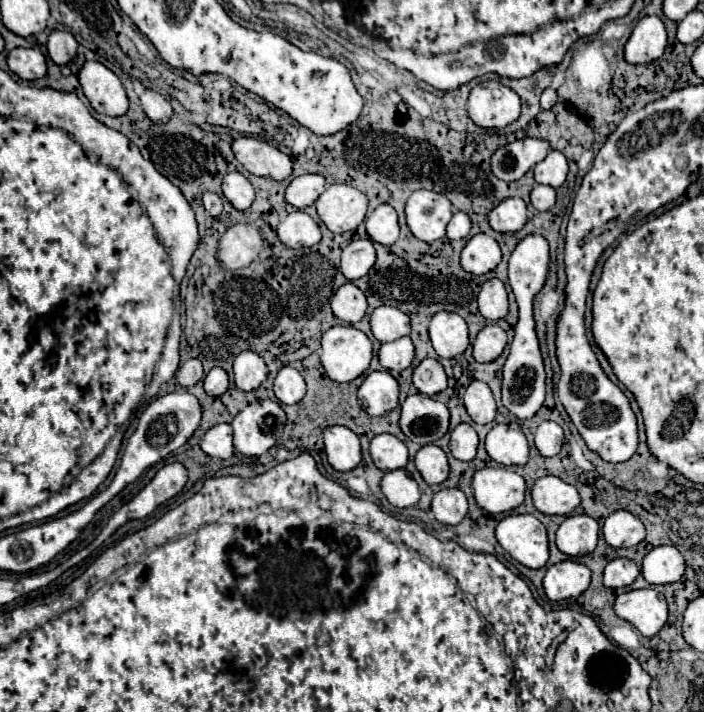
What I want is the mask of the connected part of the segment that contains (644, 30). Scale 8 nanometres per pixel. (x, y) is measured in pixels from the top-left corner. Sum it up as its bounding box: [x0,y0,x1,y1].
[624,16,668,64]

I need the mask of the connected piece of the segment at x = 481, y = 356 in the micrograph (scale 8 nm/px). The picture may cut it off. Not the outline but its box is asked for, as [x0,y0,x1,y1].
[472,324,508,362]

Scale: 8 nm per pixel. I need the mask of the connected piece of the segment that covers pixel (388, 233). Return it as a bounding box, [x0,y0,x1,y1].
[366,204,400,246]

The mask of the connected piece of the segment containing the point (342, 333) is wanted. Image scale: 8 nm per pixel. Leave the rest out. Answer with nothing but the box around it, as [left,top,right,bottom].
[320,326,372,382]

